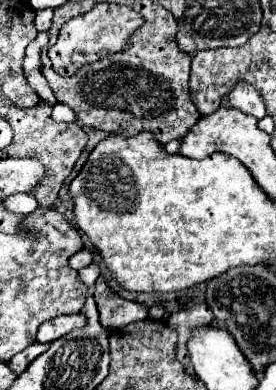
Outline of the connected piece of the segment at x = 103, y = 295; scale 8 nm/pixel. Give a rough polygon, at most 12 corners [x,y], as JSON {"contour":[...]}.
{"contour":[[96,280],[102,326],[120,328],[148,318],[148,306],[114,294]]}

